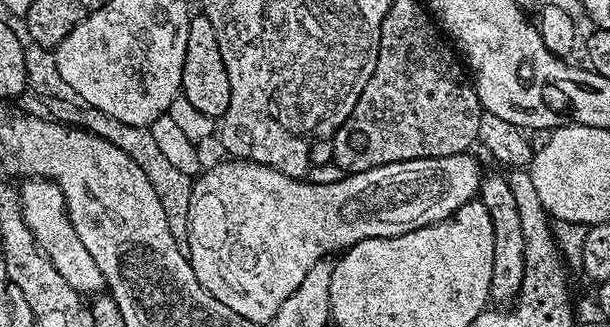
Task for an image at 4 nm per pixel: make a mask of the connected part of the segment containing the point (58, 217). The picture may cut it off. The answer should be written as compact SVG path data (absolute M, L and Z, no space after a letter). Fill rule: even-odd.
M28 178L23 181L18 195L18 207L30 234L34 234L36 244L45 258L70 282L75 292L89 294L105 287L102 270L98 270L98 262L90 258L90 250L82 246L78 234L74 234L74 226L68 217L68 211L64 205L62 190L52 180L41 180L39 178Z

